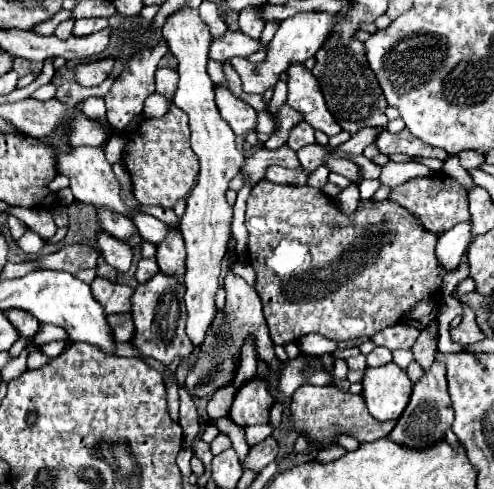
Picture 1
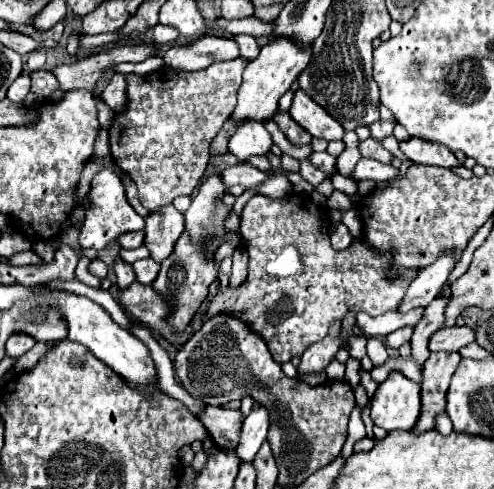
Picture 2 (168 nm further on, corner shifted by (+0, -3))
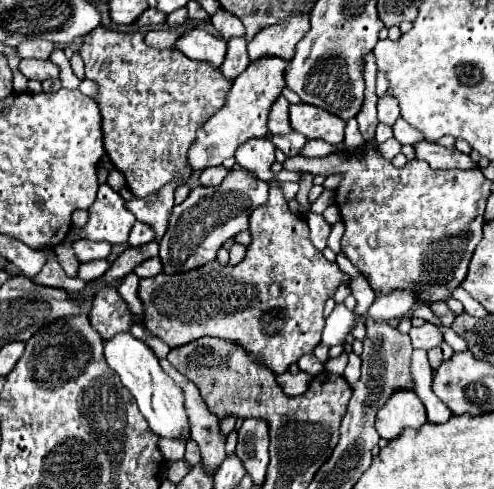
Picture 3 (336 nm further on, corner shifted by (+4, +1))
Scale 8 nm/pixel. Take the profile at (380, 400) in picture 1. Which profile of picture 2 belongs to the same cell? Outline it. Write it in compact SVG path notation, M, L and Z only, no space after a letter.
M390 373L372 397L372 421L386 431L412 431L420 417L420 407L420 385L402 373Z

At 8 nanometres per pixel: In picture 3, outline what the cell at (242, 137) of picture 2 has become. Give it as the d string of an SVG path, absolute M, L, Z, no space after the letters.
M266 137L252 139L244 145L240 145L240 149L236 149L234 157L236 157L238 165L252 171L258 179L268 181L274 177L274 173L270 171L270 165L274 163L274 145L270 139L266 139Z

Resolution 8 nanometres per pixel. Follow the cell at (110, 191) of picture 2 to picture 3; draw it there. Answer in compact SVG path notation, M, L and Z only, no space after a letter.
M102 183L96 201L88 209L88 223L84 227L72 227L70 239L126 243L134 221L136 217L126 209L126 201L108 183Z

